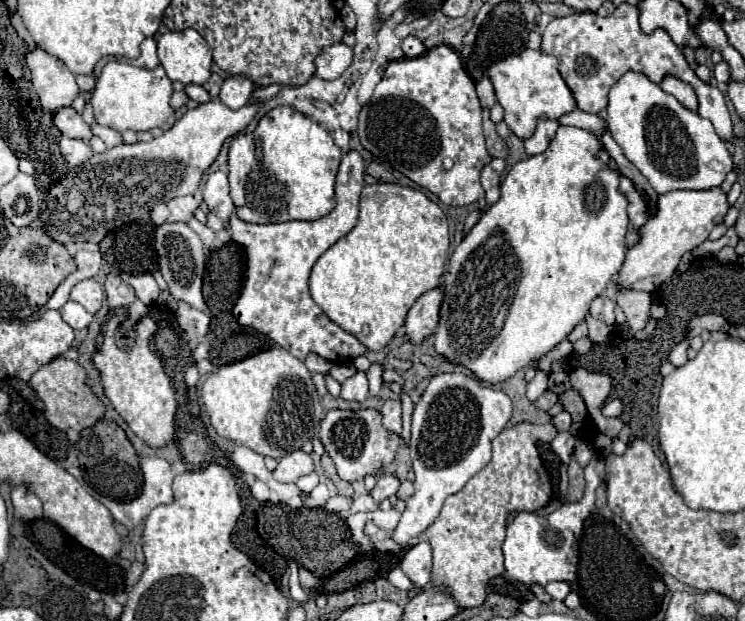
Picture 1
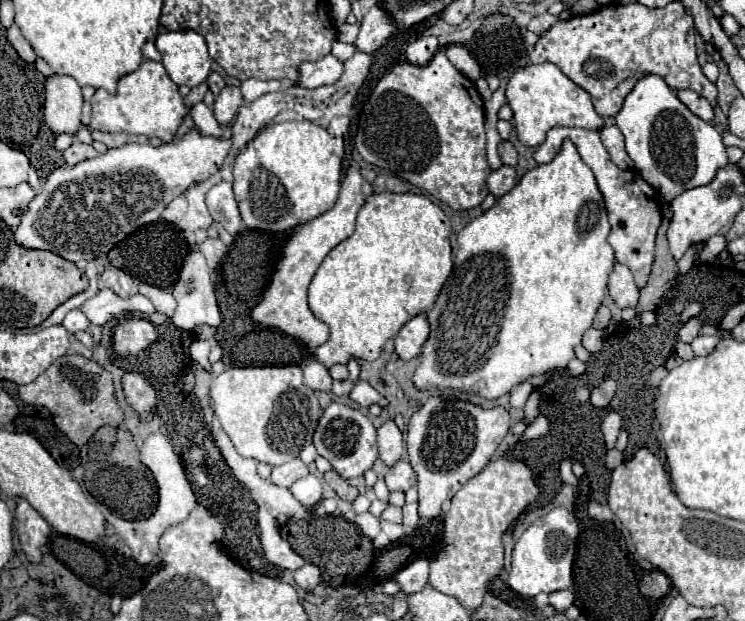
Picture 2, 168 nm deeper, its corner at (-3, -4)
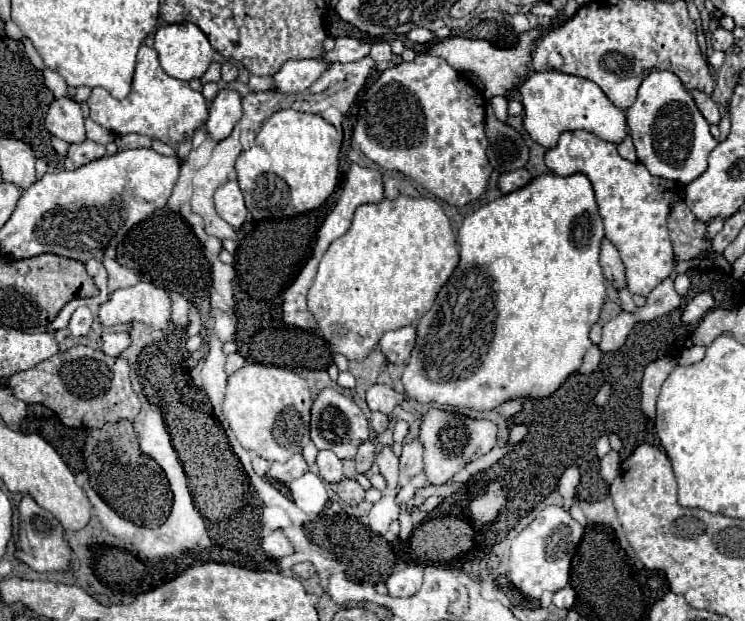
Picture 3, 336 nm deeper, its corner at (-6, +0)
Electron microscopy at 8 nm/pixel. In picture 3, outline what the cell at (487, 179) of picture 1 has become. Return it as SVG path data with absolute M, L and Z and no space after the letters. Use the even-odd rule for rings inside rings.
M525 168L515 170L515 172L507 172L507 174L503 174L503 176L499 178L499 190L501 190L503 194L515 192L515 190L527 186L527 184L531 182L531 178L533 178L533 176L531 176Z

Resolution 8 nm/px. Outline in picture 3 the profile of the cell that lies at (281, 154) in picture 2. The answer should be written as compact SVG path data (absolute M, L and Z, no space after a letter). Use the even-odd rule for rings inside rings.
M279 110L269 116L249 152L241 152L235 170L247 210L255 220L295 216L319 208L335 190L341 136L319 114Z

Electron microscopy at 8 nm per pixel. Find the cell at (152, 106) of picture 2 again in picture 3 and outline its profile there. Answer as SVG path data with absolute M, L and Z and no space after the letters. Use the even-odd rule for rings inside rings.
M145 44L137 52L137 66L135 66L135 76L133 76L133 86L129 96L125 100L115 100L107 90L93 88L87 106L91 110L89 112L91 120L115 134L131 134L131 132L145 134L173 148L185 136L193 136L193 132L201 128L207 120L207 102L203 94L191 90L189 82L167 76L159 64L155 50Z

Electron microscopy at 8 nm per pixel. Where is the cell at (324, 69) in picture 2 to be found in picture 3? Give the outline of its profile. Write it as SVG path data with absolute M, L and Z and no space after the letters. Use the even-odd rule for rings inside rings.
M315 58L315 60L289 60L279 68L277 74L273 74L273 88L277 92L283 92L283 94L303 92L327 68L329 68L329 64L323 62L321 58Z

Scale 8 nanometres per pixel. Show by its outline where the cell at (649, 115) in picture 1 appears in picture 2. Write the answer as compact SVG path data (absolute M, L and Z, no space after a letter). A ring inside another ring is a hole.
M648 74L640 78L614 120L626 138L626 152L634 160L636 170L666 202L674 200L684 190L710 184L718 170L728 166L728 154L720 132L694 116L678 100L676 90L668 88L660 76Z

